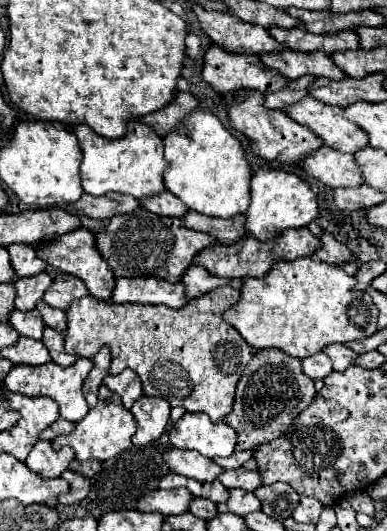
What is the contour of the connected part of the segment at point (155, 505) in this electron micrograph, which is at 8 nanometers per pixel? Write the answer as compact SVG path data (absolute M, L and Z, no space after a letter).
M177 487L177 489L157 489L151 491L149 495L145 495L143 499L139 499L137 509L139 511L159 511L163 515L179 515L189 511L189 503L191 503L193 495L185 489L185 487Z

